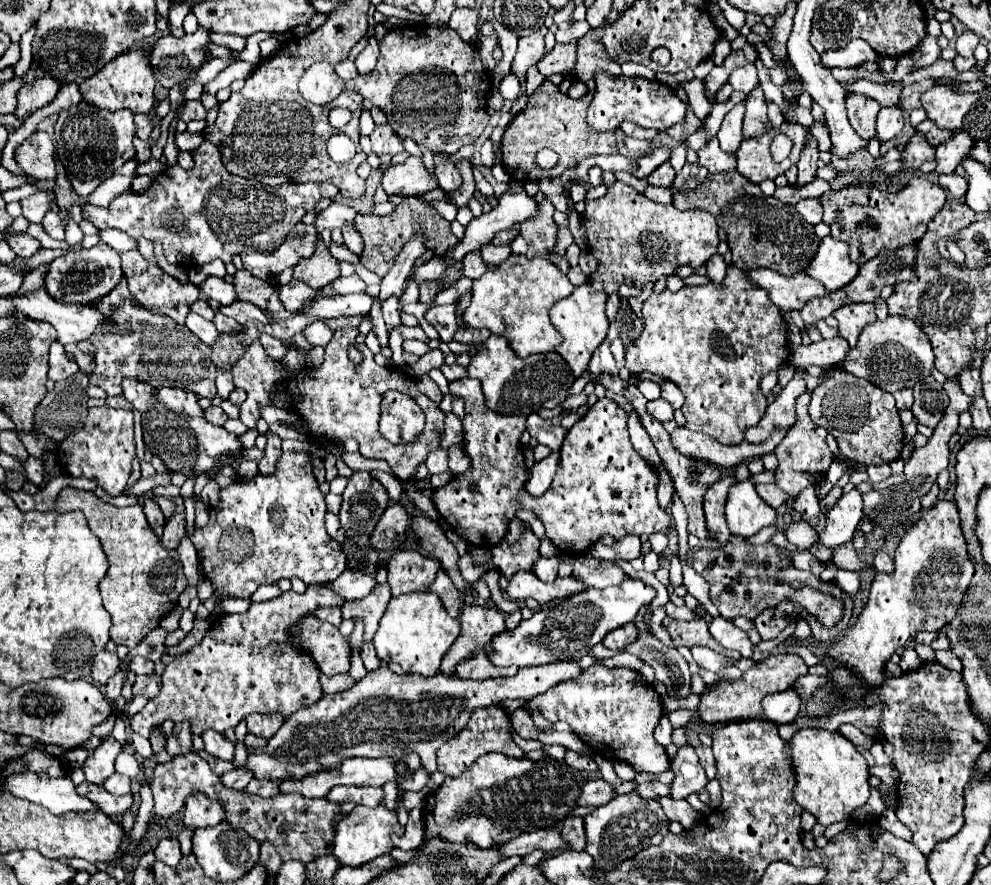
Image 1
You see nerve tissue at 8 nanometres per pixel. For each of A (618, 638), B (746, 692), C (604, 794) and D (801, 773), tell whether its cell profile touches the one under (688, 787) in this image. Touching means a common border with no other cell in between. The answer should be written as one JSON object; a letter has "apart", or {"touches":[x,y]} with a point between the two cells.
{"A":"apart","B":"apart","C":"apart","D":"apart"}

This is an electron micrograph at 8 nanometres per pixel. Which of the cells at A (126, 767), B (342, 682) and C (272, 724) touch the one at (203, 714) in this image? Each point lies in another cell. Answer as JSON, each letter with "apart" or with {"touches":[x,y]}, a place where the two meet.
{"A":"apart","B":{"touches":[320,685]},"C":{"touches":[266,713]}}

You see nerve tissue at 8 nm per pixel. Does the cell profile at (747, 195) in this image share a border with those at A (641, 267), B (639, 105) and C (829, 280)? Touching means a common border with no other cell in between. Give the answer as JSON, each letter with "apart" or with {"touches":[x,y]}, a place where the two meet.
{"A":{"touches":[699,209]},"B":"apart","C":{"touches":[812,257]}}

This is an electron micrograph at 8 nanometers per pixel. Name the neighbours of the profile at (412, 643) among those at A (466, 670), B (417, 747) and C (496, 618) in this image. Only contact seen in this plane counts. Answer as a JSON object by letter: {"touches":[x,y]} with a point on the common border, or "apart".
{"A":"apart","B":{"touches":[421,674]},"C":{"touches":[455,639]}}

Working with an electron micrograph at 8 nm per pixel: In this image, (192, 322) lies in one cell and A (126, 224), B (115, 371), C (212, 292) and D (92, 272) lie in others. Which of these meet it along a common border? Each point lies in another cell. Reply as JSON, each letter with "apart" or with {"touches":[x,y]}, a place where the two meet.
{"A":"apart","B":{"touches":[196,335]},"C":"apart","D":"apart"}

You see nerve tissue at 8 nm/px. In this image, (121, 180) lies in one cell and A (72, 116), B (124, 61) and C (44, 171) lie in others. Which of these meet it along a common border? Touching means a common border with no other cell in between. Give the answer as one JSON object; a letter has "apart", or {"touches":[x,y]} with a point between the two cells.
{"A":{"touches":[109,176]},"B":"apart","C":"apart"}

